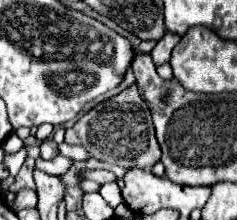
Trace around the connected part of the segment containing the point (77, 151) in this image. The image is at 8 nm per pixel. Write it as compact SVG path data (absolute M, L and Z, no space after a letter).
M63 142L63 146L59 146L61 154L71 158L71 160L87 160L89 158L89 152L83 148L83 146L69 146Z

